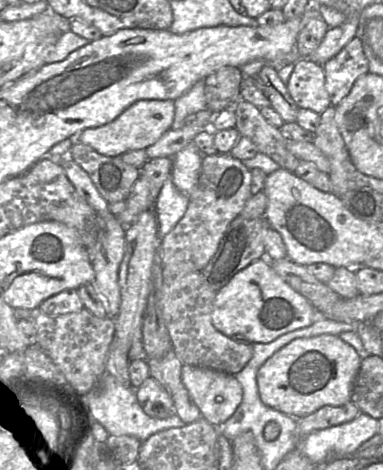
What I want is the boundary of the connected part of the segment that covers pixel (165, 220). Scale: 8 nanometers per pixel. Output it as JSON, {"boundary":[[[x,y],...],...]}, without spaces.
{"boundary":[[[170,176],[163,184],[154,210],[157,217],[159,235],[165,237],[183,218],[189,205],[190,197],[181,193]]]}

